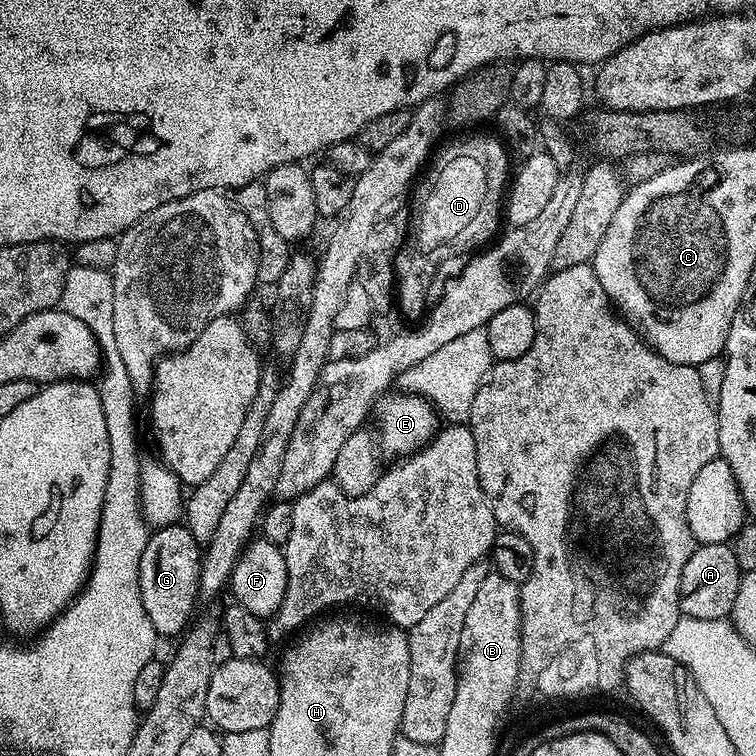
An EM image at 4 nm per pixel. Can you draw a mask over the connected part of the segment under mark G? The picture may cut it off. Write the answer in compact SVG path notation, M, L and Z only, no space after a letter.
M183 523L167 524L149 535L146 550L142 550L140 593L146 618L150 618L157 637L179 637L189 627L200 594L201 555L202 546Z

